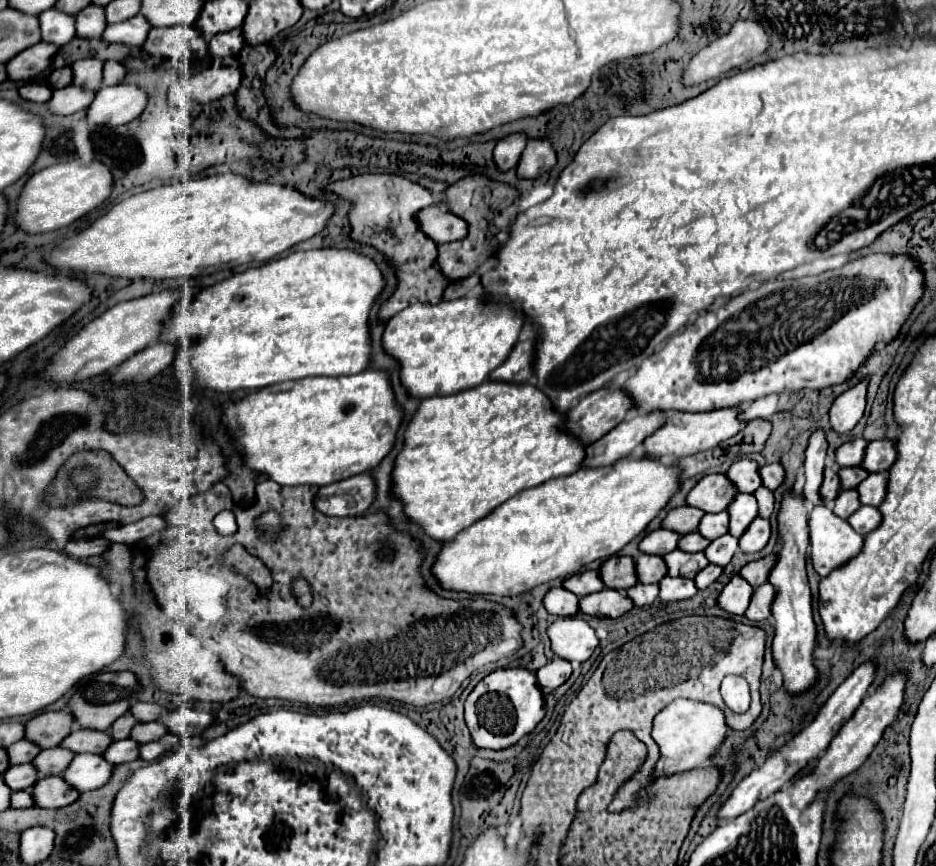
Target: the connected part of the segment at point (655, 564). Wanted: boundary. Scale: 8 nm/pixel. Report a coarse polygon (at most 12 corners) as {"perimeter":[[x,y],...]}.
{"perimeter":[[639,555],[635,561],[641,583],[659,583],[665,575],[663,557]]}

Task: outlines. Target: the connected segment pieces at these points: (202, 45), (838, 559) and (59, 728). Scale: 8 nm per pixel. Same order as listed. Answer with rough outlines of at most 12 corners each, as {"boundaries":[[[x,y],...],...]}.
{"boundaries":[[[195,27],[151,29],[143,49],[167,59],[201,59],[207,41]],[[827,505],[809,515],[811,561],[821,577],[847,563],[863,537]],[[67,711],[39,713],[25,723],[25,739],[41,749],[69,735]]]}

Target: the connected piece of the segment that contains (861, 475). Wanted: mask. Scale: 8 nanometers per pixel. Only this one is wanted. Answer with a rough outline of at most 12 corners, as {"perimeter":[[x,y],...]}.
{"perimeter":[[861,467],[839,469],[841,489],[855,489],[869,473]]}

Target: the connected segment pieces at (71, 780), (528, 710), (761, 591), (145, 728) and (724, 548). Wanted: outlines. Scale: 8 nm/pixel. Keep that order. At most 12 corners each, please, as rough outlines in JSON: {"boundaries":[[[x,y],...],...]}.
{"boundaries":[[[75,755],[63,779],[83,791],[99,789],[113,773],[101,755]],[[497,669],[465,701],[481,749],[505,749],[545,717],[527,669]],[[773,585],[753,591],[745,617],[751,623],[771,617]],[[137,723],[131,739],[157,741],[167,733],[159,723]],[[735,537],[711,541],[703,553],[711,563],[725,567],[735,555]]]}

